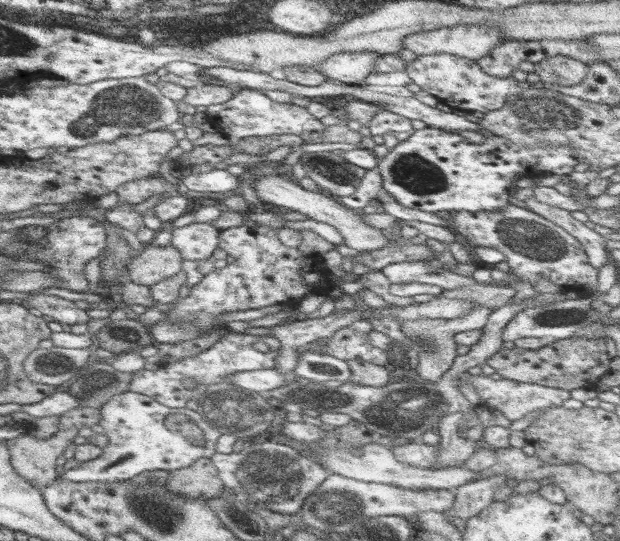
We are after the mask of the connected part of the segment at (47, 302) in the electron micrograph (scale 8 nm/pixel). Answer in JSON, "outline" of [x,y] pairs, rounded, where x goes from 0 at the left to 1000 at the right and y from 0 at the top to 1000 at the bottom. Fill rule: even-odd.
{"outline":[[[55,543],[40,553],[45,566],[65,575],[68,582],[76,582],[87,595],[103,599],[135,599],[145,588],[139,584],[137,573],[127,573],[118,558],[92,551],[90,547],[74,547],[74,543]]]}

